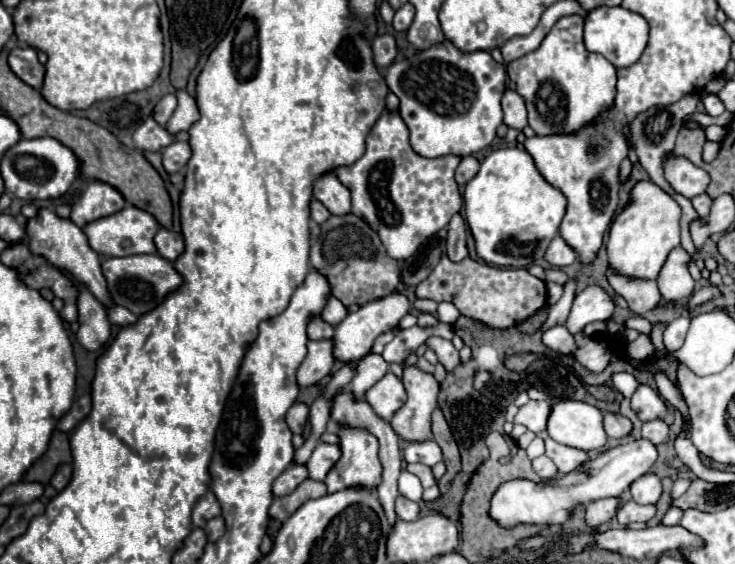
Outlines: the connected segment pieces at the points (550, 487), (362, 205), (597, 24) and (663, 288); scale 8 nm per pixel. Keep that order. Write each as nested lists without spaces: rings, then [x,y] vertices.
[[[640,438],[630,440],[624,446],[616,446],[608,452],[602,452],[596,460],[588,460],[578,470],[562,476],[560,480],[548,480],[542,484],[530,480],[510,480],[504,482],[498,492],[492,496],[490,516],[502,524],[504,528],[516,524],[564,524],[570,516],[570,510],[576,506],[584,506],[588,502],[622,496],[622,492],[642,474],[646,474],[658,458],[658,450],[652,442]]]
[[[384,108],[366,138],[364,156],[352,166],[336,168],[336,176],[352,194],[352,214],[378,232],[390,258],[406,260],[460,212],[462,196],[454,180],[458,162],[458,156],[430,160],[416,154],[408,142],[408,128],[400,112]]]
[[[600,6],[600,8],[594,8],[588,12],[586,26],[584,26],[584,42],[590,52],[602,54],[616,68],[632,66],[634,62],[638,62],[638,58],[644,52],[644,46],[648,42],[648,22],[640,14],[634,14],[626,8]]]
[[[674,248],[660,270],[657,278],[658,289],[666,301],[676,302],[682,298],[690,298],[694,292],[694,280],[688,272],[690,256],[684,248]]]

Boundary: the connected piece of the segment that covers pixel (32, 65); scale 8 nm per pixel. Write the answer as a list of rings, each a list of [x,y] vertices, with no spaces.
[[[16,46],[8,56],[12,72],[28,86],[40,90],[44,82],[44,64],[40,64],[36,50],[30,46]]]

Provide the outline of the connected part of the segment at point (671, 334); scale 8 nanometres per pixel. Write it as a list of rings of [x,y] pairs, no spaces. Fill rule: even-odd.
[[[680,316],[680,318],[676,318],[674,322],[670,322],[666,326],[666,330],[664,330],[664,344],[666,344],[668,352],[676,352],[684,344],[688,326],[690,326],[690,318],[688,316]]]

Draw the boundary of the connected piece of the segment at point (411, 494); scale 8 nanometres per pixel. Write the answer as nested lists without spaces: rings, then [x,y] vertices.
[[[402,470],[400,480],[398,480],[398,490],[408,500],[414,500],[414,502],[420,502],[422,500],[422,484],[420,484],[418,476],[410,474],[408,470]]]

